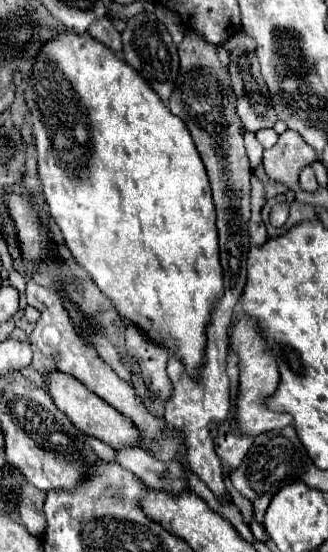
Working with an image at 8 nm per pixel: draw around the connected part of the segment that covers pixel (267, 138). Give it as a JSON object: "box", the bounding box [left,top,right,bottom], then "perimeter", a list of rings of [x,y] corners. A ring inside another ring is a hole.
{"box":[255,128,279,150],"perimeter":[[[273,128],[259,130],[255,136],[257,136],[257,140],[263,144],[265,150],[271,148],[277,142],[279,137]]]}

